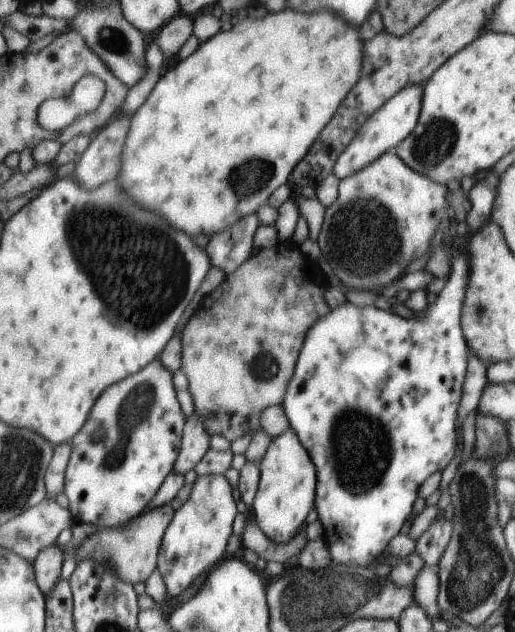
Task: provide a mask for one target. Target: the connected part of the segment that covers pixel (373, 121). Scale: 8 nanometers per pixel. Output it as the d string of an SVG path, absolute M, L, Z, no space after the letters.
M423 84L407 85L398 91L387 103L384 103L376 112L373 112L352 137L344 152L336 159L332 174L340 180L357 173L377 158L380 158L386 151L394 150L401 140L414 130L418 124L418 117L421 111Z

